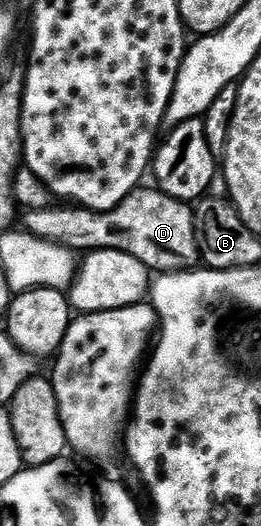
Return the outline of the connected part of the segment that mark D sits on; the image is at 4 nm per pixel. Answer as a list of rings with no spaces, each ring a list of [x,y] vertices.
[[[138,187],[123,203],[111,211],[96,213],[93,209],[73,207],[70,213],[50,210],[28,210],[24,228],[44,241],[54,241],[65,249],[92,251],[114,249],[139,259],[154,274],[184,273],[202,264],[201,245],[197,242],[197,218],[192,204],[162,193],[156,187]]]

